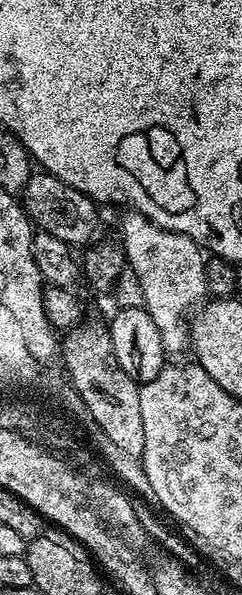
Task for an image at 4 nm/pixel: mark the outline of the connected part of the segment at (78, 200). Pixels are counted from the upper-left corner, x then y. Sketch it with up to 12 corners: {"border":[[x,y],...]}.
{"border":[[33,173],[22,205],[37,231],[84,248],[97,203],[53,174]]}

